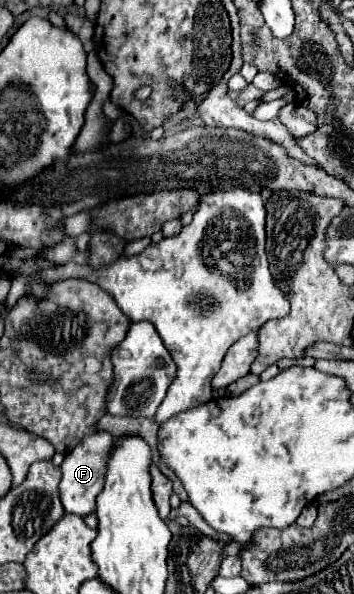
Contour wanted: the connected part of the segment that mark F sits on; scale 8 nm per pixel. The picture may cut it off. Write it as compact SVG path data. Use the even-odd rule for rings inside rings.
M107 431L103 433L93 433L83 437L83 441L67 453L61 469L63 469L63 479L59 483L59 493L61 493L61 503L67 513L87 517L89 513L95 511L95 499L99 491L103 491L105 485L105 473L107 473L107 461L109 455L115 447L115 437Z

